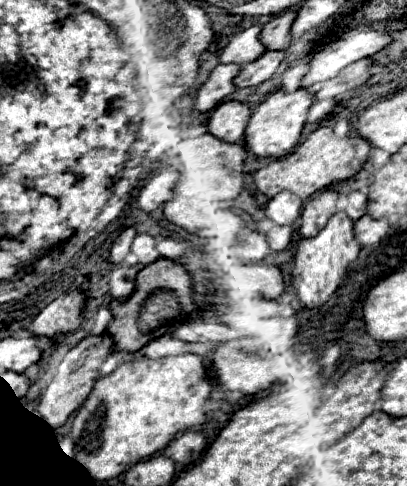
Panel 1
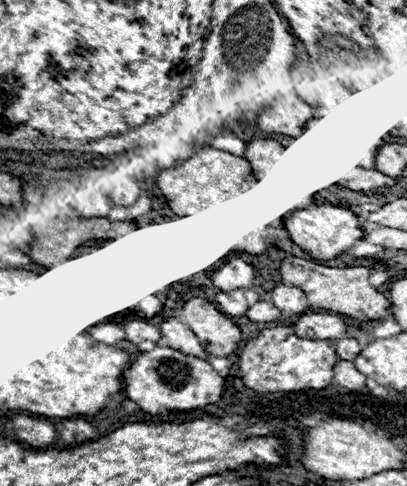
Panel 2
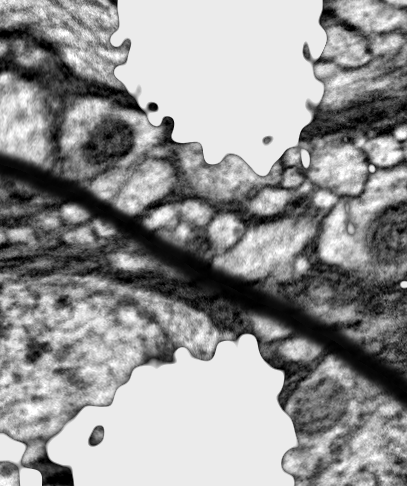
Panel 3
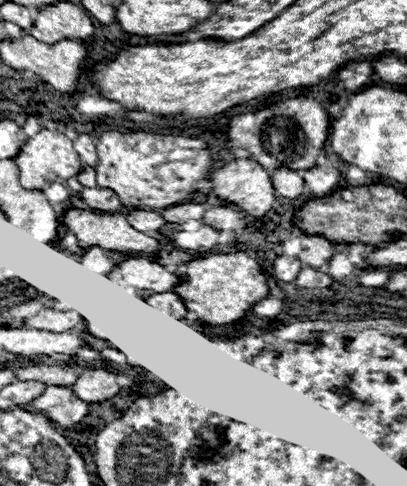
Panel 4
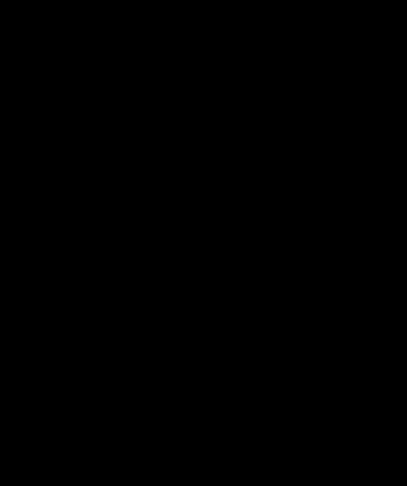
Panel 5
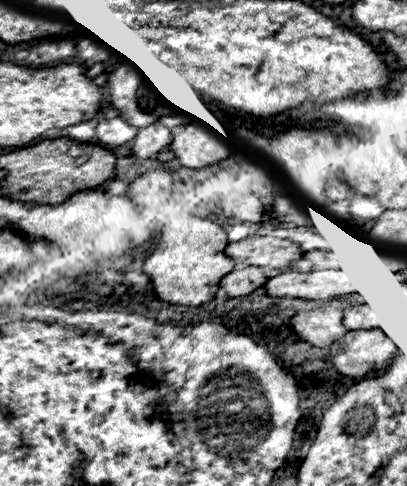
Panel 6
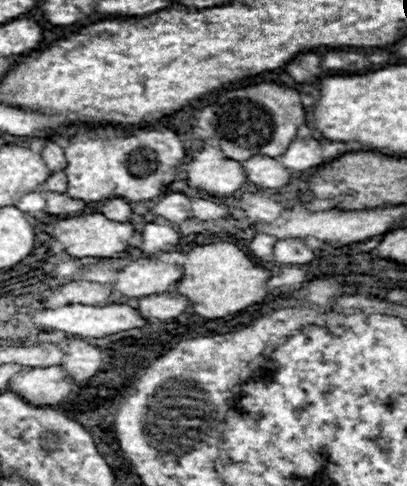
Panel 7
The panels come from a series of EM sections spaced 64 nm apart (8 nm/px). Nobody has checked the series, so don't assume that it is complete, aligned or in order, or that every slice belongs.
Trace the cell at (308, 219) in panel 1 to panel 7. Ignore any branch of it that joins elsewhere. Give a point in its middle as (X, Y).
(57, 204)

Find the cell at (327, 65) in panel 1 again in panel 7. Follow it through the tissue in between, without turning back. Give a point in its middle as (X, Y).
(94, 322)

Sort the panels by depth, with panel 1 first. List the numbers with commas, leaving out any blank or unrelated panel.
1, 2, 3, 4, 6, 7

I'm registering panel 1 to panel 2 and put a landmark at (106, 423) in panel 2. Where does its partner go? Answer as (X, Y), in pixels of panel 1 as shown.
(213, 423)

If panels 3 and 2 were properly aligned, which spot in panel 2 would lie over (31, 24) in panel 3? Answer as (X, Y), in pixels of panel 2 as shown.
(79, 456)

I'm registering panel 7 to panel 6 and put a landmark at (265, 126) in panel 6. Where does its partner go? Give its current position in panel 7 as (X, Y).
(135, 123)

